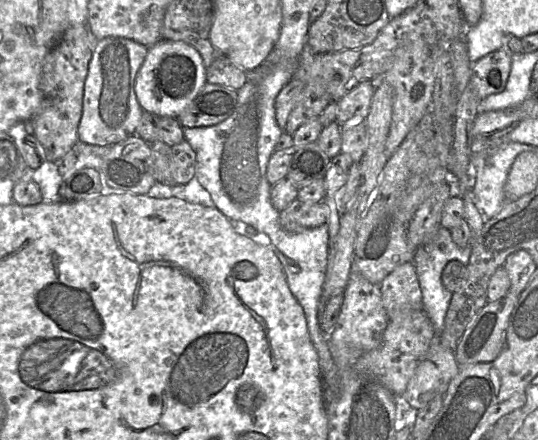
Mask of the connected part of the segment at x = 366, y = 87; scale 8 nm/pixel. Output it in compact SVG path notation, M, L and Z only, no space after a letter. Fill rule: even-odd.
M363 81L353 87L337 101L335 122L340 126L365 122L374 90L375 85L372 81Z

